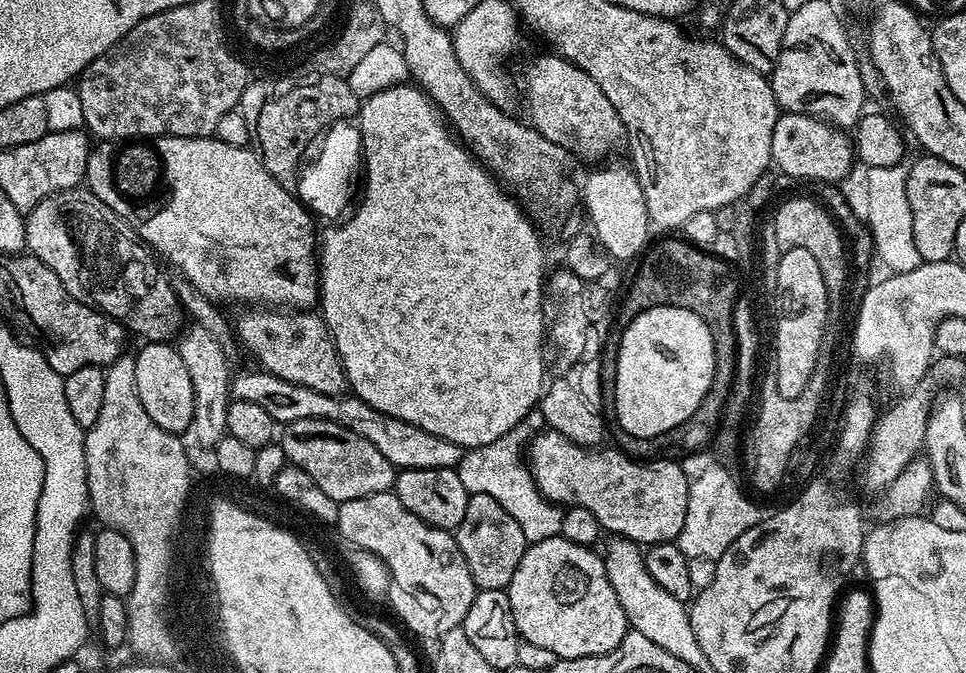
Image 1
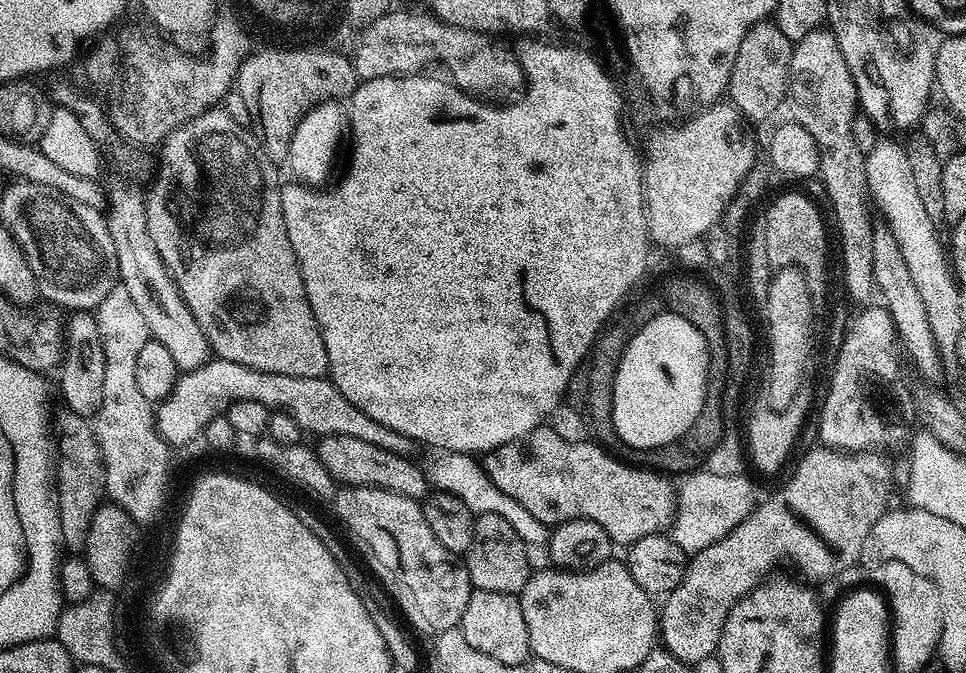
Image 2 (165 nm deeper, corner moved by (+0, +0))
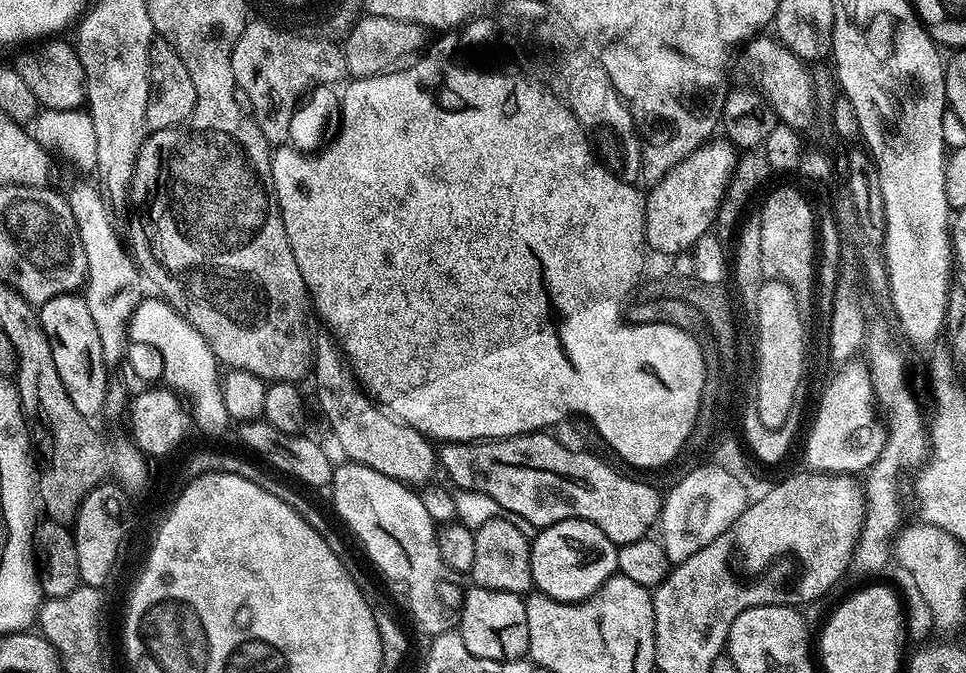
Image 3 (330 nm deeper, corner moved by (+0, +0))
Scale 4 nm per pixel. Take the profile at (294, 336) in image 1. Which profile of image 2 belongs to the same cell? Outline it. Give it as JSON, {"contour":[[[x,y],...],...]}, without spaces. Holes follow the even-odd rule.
{"contour":[[[217,106],[203,112],[201,116],[195,116],[191,122],[176,128],[164,139],[158,148],[160,160],[158,156],[158,169],[154,174],[156,181],[153,182],[148,196],[146,195],[144,205],[149,234],[158,248],[162,262],[168,267],[169,274],[176,282],[186,306],[190,308],[198,325],[205,332],[211,351],[219,359],[238,362],[242,366],[263,372],[290,374],[294,378],[327,377],[329,370],[326,342],[322,342],[322,334],[314,318],[314,310],[310,310],[310,302],[306,298],[306,286],[302,282],[294,246],[290,246],[290,238],[286,234],[286,222],[282,218],[282,202],[280,201],[282,179],[280,180],[280,172],[276,169],[277,161],[266,151],[257,133],[247,132],[248,130],[245,125],[234,122],[230,114],[224,112],[223,107]]]}

